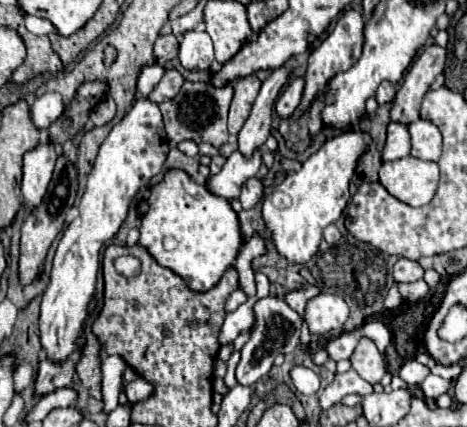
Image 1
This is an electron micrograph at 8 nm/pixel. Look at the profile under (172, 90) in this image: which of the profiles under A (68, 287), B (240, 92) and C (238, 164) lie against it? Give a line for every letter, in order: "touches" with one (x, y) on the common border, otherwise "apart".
A: touches (152, 101)
B: apart
C: apart

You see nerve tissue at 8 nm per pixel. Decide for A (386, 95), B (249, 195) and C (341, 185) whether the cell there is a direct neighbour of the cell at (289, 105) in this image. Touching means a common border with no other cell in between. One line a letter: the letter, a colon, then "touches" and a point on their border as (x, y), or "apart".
A: apart
B: apart
C: apart

